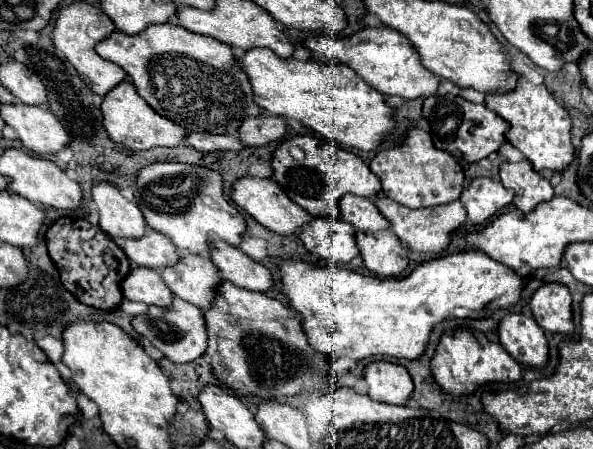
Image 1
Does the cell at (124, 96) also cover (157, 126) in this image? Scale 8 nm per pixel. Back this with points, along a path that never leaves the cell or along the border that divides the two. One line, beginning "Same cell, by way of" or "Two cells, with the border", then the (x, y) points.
Same cell, by way of (139, 113)

